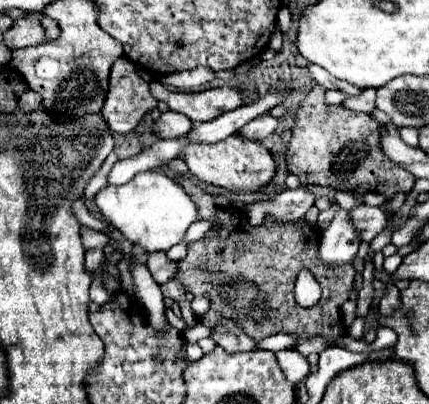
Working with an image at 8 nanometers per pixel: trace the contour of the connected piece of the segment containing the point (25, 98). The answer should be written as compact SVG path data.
M27 89L27 91L21 95L21 99L19 99L19 109L21 109L23 113L31 113L31 111L37 109L39 101L41 101L41 97L39 97L37 93L33 93L31 89Z

